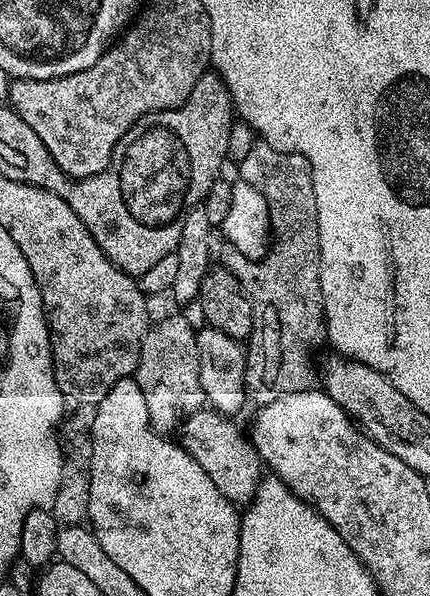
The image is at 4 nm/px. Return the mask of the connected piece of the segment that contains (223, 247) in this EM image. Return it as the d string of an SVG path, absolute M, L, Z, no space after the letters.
M256 143L249 154L238 162L239 180L250 183L250 187L258 187L258 191L262 191L262 199L266 199L266 207L270 211L270 223L272 224L272 244L268 246L268 253L260 261L251 261L246 255L242 255L242 251L238 251L238 247L234 247L229 241L220 239L214 245L214 257L218 262L219 268L230 271L238 279L238 283L244 288L244 294L250 299L252 304L252 314L254 315L254 327L252 335L246 345L246 356L248 366L246 367L246 379L244 386L248 389L248 396L255 402L257 406L266 403L274 403L274 399L278 399L282 395L290 395L294 391L306 391L313 388L318 381L318 373L312 370L312 348L326 337L326 326L324 323L324 300L322 299L322 287L320 286L320 236L318 235L318 207L316 206L316 196L314 195L314 179L312 178L312 168L310 163L297 153L283 153L274 147L263 143Z

